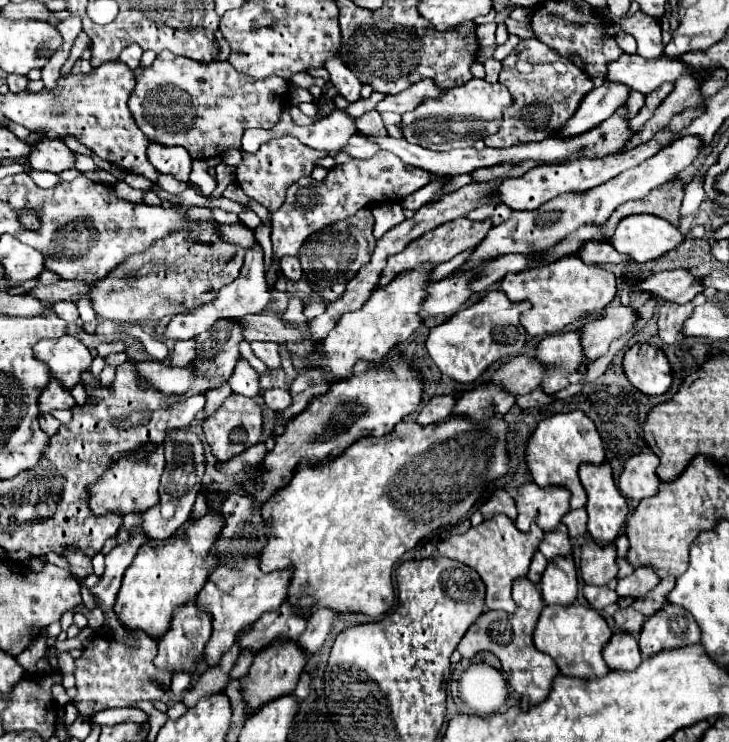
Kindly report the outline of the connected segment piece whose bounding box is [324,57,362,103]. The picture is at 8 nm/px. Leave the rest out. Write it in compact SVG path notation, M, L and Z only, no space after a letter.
M338 57L324 61L324 69L330 73L330 83L336 87L340 97L344 97L348 103L356 103L360 99L362 83Z

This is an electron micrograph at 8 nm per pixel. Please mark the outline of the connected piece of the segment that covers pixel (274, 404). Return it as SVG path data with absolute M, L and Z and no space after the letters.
M266 389L266 393L262 393L262 399L264 399L264 405L272 411L282 411L290 405L290 393L286 389Z

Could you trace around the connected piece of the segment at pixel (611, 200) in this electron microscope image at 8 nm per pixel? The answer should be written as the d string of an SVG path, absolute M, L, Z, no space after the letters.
M682 137L682 139L674 141L670 147L656 153L656 157L650 157L642 165L636 165L636 167L620 173L620 177L614 177L612 181L608 181L604 185L598 185L596 189L590 189L584 195L564 193L564 195L558 195L552 201L544 203L536 211L514 211L510 215L510 219L506 219L502 225L496 225L496 227L492 227L488 231L488 235L482 239L482 243L474 249L474 253L458 269L462 269L462 271L476 269L480 263L490 261L492 257L496 259L496 257L508 255L508 253L524 253L526 255L526 253L532 253L532 251L542 251L542 249L548 249L548 247L556 245L560 239L564 239L568 233L576 231L584 223L600 225L604 219L610 217L610 213L618 205L622 205L622 203L626 203L630 199L644 197L654 187L658 187L658 185L670 181L672 177L676 177L682 169L692 165L692 161L700 155L700 151L702 151L702 145L700 145L698 137Z

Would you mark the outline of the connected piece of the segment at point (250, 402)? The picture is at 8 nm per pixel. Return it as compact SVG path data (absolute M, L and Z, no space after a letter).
M232 393L212 417L204 419L204 435L208 445L212 447L214 457L218 457L220 461L228 461L258 443L258 439L262 437L262 409L254 399Z

